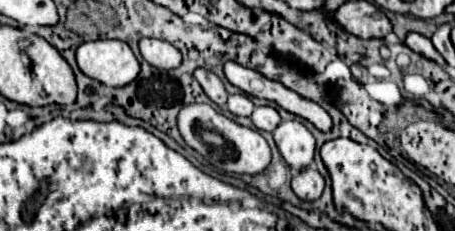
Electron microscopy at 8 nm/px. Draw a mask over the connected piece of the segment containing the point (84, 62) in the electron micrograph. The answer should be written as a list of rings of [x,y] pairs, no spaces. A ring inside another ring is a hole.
[[[117,39],[79,45],[77,63],[87,77],[107,87],[125,87],[139,75],[139,61],[131,47]]]

